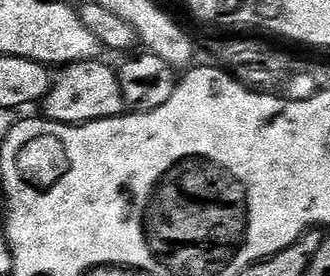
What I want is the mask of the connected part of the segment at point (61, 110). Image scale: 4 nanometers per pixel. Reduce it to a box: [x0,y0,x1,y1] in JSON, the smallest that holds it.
[41,61,125,126]

